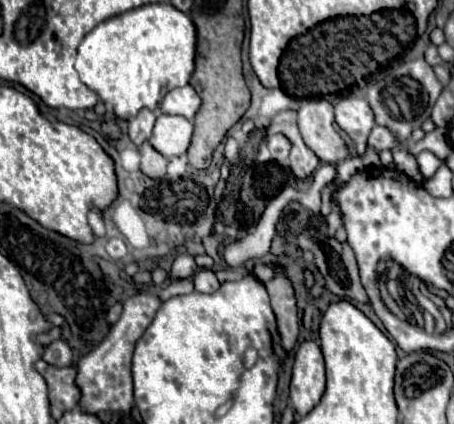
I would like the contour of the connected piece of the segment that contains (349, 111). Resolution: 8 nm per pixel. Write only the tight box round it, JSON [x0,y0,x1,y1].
[335,97,375,155]

